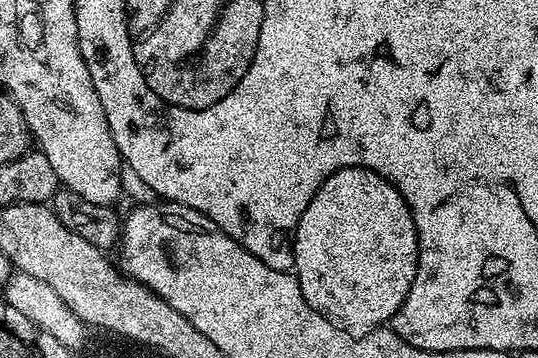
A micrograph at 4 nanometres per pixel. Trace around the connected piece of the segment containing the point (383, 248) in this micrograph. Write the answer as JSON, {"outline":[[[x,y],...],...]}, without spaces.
{"outline":[[[342,168],[337,170],[319,187],[317,194],[313,194],[305,214],[301,214],[299,225],[295,227],[293,247],[295,249],[293,272],[299,278],[303,296],[324,316],[348,330],[374,330],[390,322],[405,302],[405,298],[413,286],[413,278],[417,274],[417,266],[419,265],[419,235],[415,229],[415,219],[411,213],[411,207],[407,205],[405,198],[396,190],[394,184],[389,183],[381,174],[377,174],[368,168]]]}

